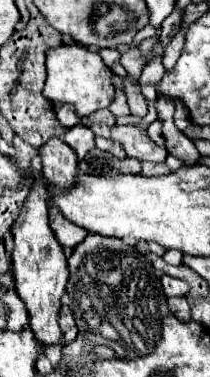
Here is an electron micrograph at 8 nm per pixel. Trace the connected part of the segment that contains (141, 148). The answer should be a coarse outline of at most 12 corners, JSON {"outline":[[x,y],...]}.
{"outline":[[114,125],[112,139],[128,157],[164,163],[168,155],[144,131]]}

